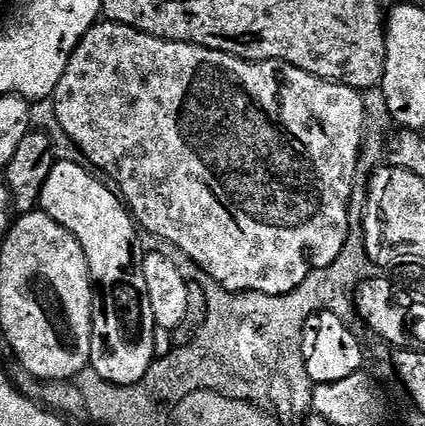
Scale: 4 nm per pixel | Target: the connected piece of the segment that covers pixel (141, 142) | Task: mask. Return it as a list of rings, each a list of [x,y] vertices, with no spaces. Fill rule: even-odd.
[[[101,20],[87,31],[75,48],[63,72],[63,80],[59,80],[57,90],[53,93],[51,105],[62,132],[89,157],[88,165],[98,166],[93,168],[102,175],[110,174],[121,185],[120,197],[131,207],[138,227],[146,234],[162,237],[178,251],[188,254],[204,272],[232,293],[279,296],[291,292],[306,280],[317,262],[316,258],[325,254],[324,248],[317,246],[317,238],[330,234],[336,240],[342,240],[348,234],[353,177],[366,126],[362,91],[354,90],[351,86],[320,78],[303,68],[295,68],[290,62],[249,62],[246,58],[236,58],[222,50],[212,50],[190,42],[172,42],[118,22]]]

